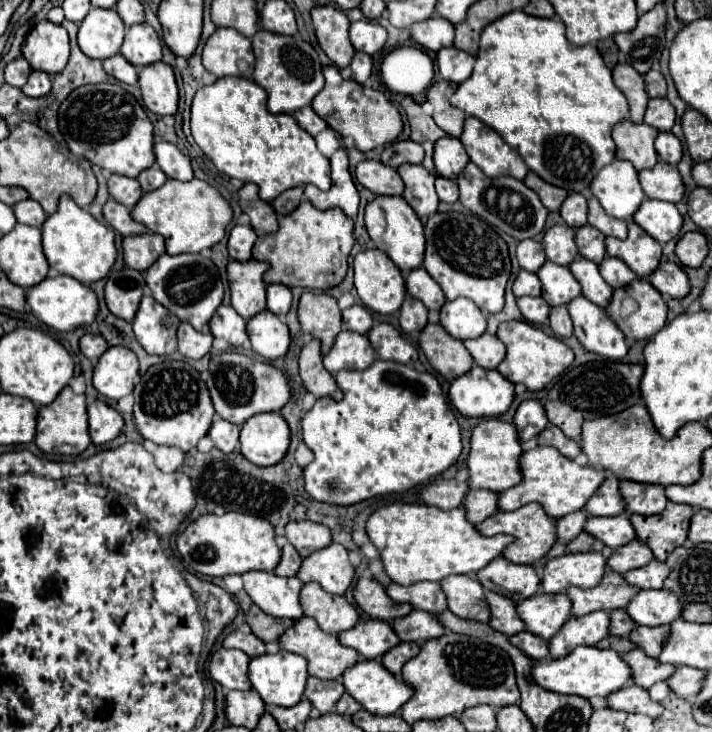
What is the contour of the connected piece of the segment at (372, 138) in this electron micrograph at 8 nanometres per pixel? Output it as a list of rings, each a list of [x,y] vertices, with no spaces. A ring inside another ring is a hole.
[[[325,66],[323,74],[325,74],[325,88],[317,94],[311,106],[329,124],[329,128],[339,132],[343,138],[345,136],[353,138],[355,146],[361,152],[369,152],[373,148],[379,148],[397,140],[397,136],[403,130],[401,114],[379,90],[365,88],[355,80],[341,78],[337,66]]]

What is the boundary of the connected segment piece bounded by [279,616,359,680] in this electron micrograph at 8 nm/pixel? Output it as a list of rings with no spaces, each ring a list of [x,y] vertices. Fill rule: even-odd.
[[[303,616],[299,618],[293,626],[289,626],[281,638],[279,638],[279,648],[281,650],[287,650],[287,652],[293,652],[293,654],[299,654],[307,660],[307,670],[309,670],[309,676],[315,676],[319,680],[337,680],[343,676],[343,672],[347,668],[351,668],[353,664],[357,664],[359,660],[359,654],[347,646],[341,646],[337,642],[337,636],[331,636],[331,634],[325,634],[315,620]]]

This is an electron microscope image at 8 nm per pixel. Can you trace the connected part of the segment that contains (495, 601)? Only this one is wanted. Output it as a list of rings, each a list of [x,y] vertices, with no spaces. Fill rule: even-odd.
[[[487,592],[487,606],[491,610],[489,624],[493,630],[497,630],[505,636],[513,636],[513,634],[519,634],[525,630],[525,624],[517,616],[513,600],[509,600],[501,594],[495,594],[495,592]]]

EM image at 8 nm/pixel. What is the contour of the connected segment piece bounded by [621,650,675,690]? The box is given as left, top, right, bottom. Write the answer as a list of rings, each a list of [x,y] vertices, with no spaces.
[[[631,650],[627,654],[621,656],[627,664],[631,664],[631,676],[633,676],[633,682],[639,684],[641,688],[651,688],[655,682],[661,682],[661,680],[667,680],[673,672],[675,672],[675,666],[667,666],[667,664],[661,664],[659,660],[655,658],[649,658],[645,656],[641,650]]]

